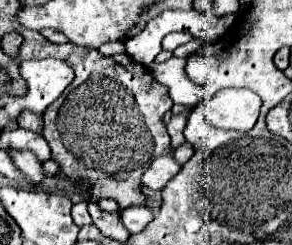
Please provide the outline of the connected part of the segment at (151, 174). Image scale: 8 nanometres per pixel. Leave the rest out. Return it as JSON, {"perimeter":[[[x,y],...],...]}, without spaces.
{"perimeter":[[[163,155],[163,157],[157,157],[153,161],[153,165],[145,171],[145,175],[141,177],[141,183],[149,189],[163,189],[167,185],[167,181],[177,175],[181,169],[179,163],[175,163],[173,155]]]}

